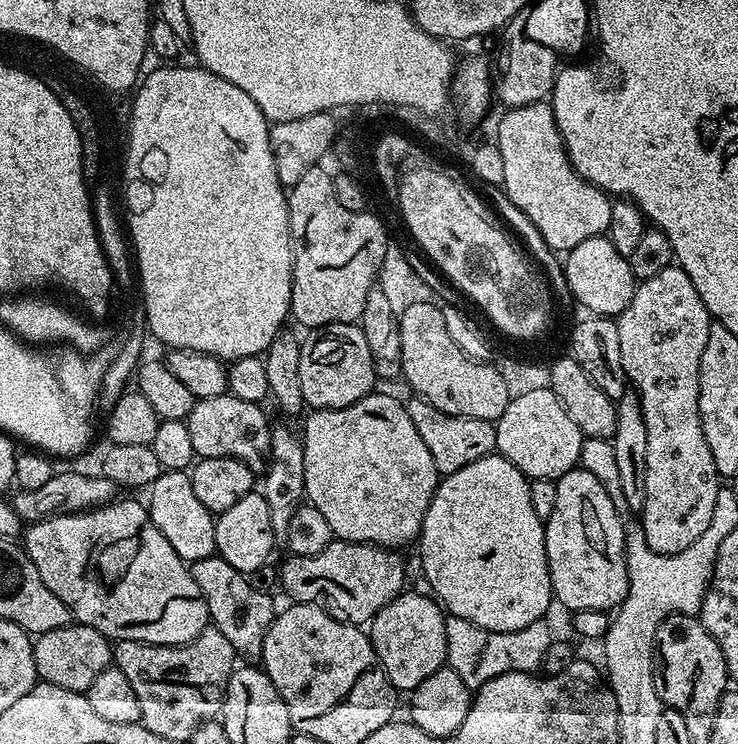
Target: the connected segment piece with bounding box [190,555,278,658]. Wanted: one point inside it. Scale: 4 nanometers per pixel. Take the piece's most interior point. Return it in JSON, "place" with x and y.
{"place":[243,614]}

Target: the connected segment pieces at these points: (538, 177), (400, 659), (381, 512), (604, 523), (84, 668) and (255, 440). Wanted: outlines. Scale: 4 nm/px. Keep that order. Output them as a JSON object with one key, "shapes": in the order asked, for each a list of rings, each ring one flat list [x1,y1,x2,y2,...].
{"shapes":[[[551,103,518,106,507,109,503,114,505,116,496,124,494,136,498,150,502,150,502,163,506,174,502,191,508,195,509,202,536,227,536,232,544,239,545,246,553,248,560,252,559,254,566,254,571,248,578,246,578,242,586,242,586,238,605,235,610,226,612,200,609,193,582,179,574,170,568,152,564,149,564,139,556,125]],[[405,590,389,604,382,606,382,610,378,610,378,614,370,622,370,639,376,656,380,659,380,667,384,669,392,687,404,694,411,693,412,689,426,682,426,678,434,674,434,670,445,667,448,658,446,613,431,595,423,596,420,592]],[[376,390,345,408,317,408,309,411,303,417,303,420,304,434,302,433,302,443,305,458,304,496,307,503,316,508,318,514,322,514,322,518,326,518,326,523,330,525,333,537,337,540,349,540,355,544,377,544,379,548,390,548,393,550,403,549,403,544,408,544,411,540,413,543,420,535,420,527,426,518,426,510,434,498,436,486,442,479,442,473,434,466,434,458,430,458,430,450,426,450,426,446,422,443,422,437,418,435,418,430,414,430,414,422,410,422,410,414,407,407,403,403,399,404,394,397,383,396,380,390]],[[581,466,562,474,556,481,558,498,554,498,554,514,544,525,546,558,550,570,552,594,557,605,568,608,569,613,598,610,611,613,620,607,628,593,628,567,624,556,624,527,615,513,610,495,594,474]],[[71,623,58,630,41,632,32,645,36,675,43,683,62,686,62,690,87,693,90,682,110,667,114,648,107,636,85,624]],[[231,394,197,400,194,410,190,410,186,421,190,430,190,442,194,446,197,457,238,458,243,464,250,466,253,473,263,473,271,454,273,425,268,424,268,416,260,407,257,401,243,400]]]}

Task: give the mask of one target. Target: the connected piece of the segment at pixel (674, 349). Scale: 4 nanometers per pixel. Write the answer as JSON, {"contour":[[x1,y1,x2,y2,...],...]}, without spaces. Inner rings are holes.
{"contour":[[669,266,650,278,639,281,636,292,632,295,632,301,622,310,620,315,615,317,616,329,618,330,618,346,622,350,622,366,627,383,640,395,642,402,642,414,646,418,646,502,642,513,644,526,644,541,658,554,678,554,684,552,686,546,694,546,702,534,710,526,710,518,714,518,714,502,718,502,718,490,722,487,722,477,716,471,714,458,710,454,710,446,706,446,706,434,702,434,702,422,698,410,698,374,700,373,700,359,702,350,706,346,706,337,710,335,710,326,714,322,709,316,702,298,698,298,698,290,694,290,694,282,678,266]]}

